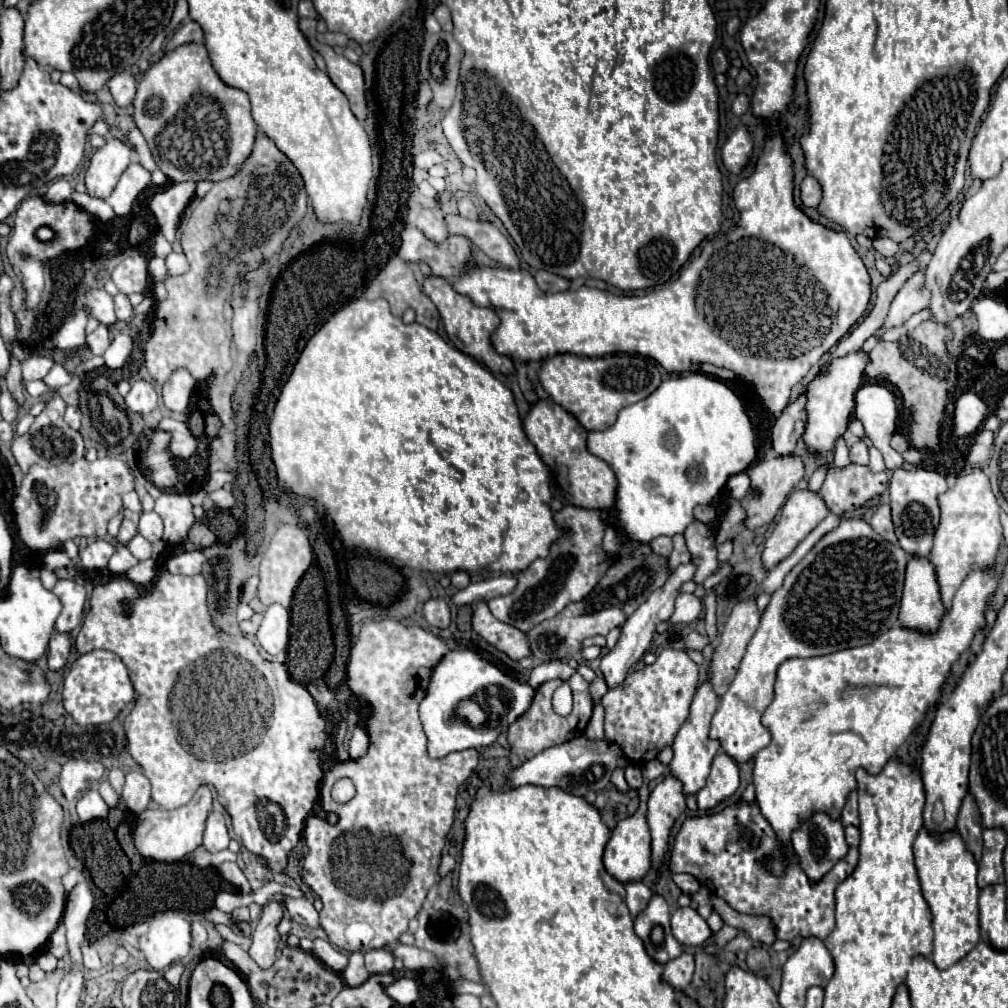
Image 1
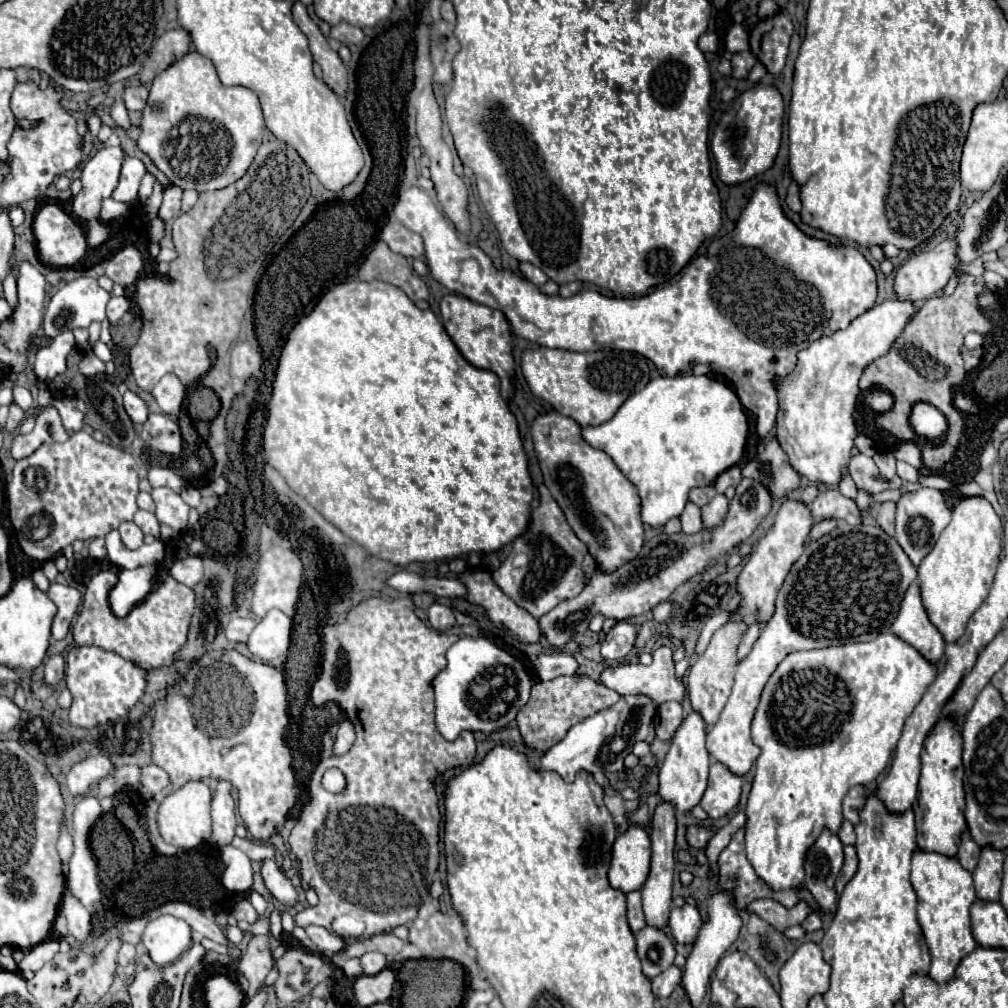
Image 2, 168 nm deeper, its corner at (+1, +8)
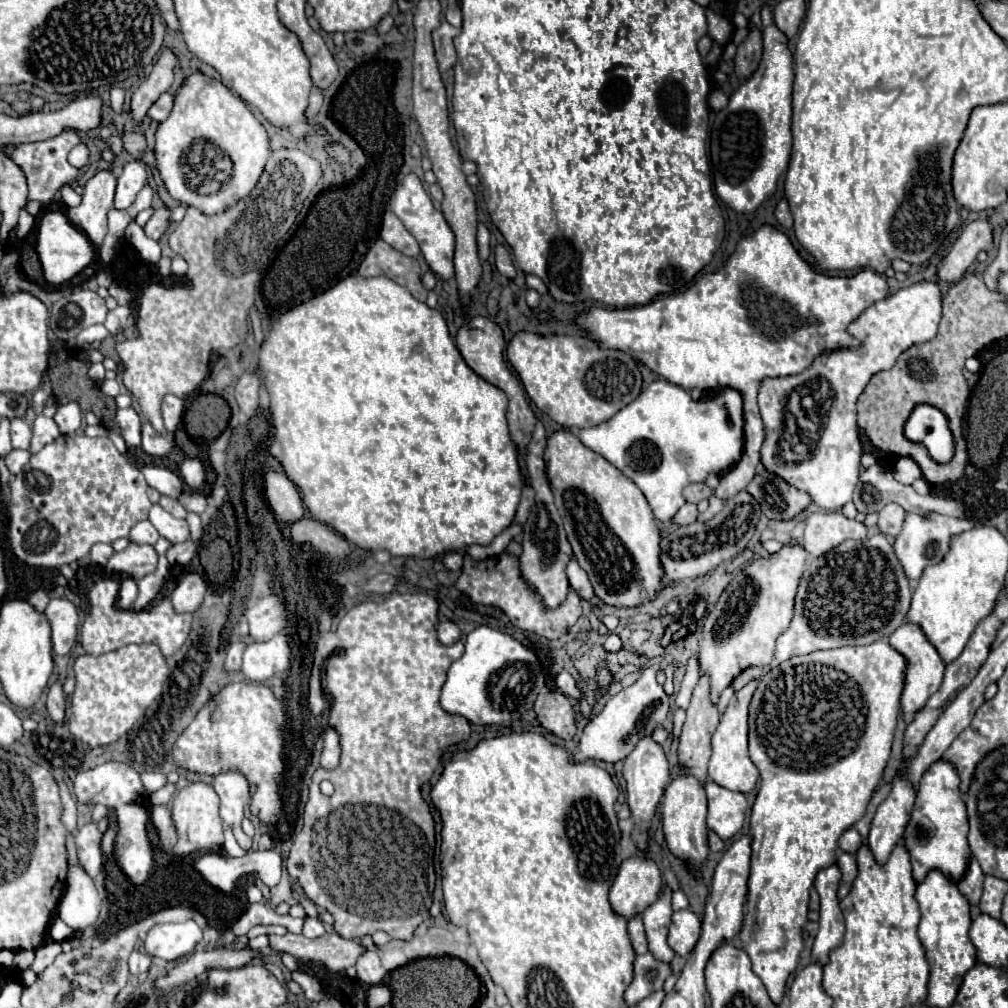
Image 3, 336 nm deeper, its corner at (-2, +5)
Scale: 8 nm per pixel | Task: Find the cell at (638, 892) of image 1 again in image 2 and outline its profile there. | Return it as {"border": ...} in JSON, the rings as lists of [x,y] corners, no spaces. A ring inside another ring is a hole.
{"border":[[[640,891],[628,893],[628,925],[634,933],[638,933],[646,925],[642,903],[640,903]]]}

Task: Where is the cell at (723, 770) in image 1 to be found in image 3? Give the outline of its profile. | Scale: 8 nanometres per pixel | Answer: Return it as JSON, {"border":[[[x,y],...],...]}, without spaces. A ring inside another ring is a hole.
{"border":[[[715,782],[705,784],[705,794],[709,802],[709,814],[707,814],[709,830],[713,830],[721,840],[729,840],[743,828],[747,810],[745,796],[721,788]]]}

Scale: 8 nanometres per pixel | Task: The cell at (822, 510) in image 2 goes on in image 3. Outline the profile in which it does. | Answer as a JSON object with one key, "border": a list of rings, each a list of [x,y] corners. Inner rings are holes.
{"border":[[[841,510],[819,512],[809,516],[805,524],[803,548],[809,552],[811,558],[819,558],[819,554],[827,554],[827,550],[833,550],[845,540],[865,540],[865,538],[867,528],[863,522],[845,518]]]}

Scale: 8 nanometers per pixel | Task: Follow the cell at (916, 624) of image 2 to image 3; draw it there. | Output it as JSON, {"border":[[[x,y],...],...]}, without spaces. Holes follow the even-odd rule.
{"border":[[[903,624],[899,626],[891,638],[889,644],[905,658],[907,668],[905,668],[905,684],[903,684],[903,692],[901,692],[901,712],[903,712],[903,720],[905,724],[911,724],[915,714],[927,704],[929,696],[935,694],[943,682],[943,672],[945,672],[945,664],[941,660],[941,656],[937,654],[937,650],[929,644],[929,640],[925,638],[925,634],[921,632],[919,626],[915,624]]]}

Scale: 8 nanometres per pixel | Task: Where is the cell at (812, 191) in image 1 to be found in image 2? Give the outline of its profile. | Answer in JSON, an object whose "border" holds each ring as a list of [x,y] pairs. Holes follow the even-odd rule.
{"border":[[[792,183],[788,187],[788,195],[786,195],[786,203],[792,211],[800,211],[802,209],[802,203],[800,203],[800,185],[798,183]]]}

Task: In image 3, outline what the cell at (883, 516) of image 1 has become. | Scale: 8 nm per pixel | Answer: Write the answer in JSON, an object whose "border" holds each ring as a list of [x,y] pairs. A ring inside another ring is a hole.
{"border":[[[887,504],[881,512],[879,512],[879,520],[877,520],[877,528],[881,534],[885,536],[897,536],[903,528],[905,522],[905,510],[899,504]]]}

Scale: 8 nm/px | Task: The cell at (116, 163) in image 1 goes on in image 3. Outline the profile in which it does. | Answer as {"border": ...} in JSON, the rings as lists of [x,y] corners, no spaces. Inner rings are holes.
{"border":[[[111,170],[97,172],[83,188],[83,202],[77,208],[67,210],[67,218],[73,226],[81,228],[93,246],[101,246],[107,234],[107,212],[113,208],[115,176]]]}

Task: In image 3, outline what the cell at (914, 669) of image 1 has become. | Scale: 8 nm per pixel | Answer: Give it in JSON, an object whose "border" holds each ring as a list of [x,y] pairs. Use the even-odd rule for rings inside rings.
{"border":[[[887,642],[817,650],[789,658],[765,672],[749,704],[749,758],[761,774],[761,786],[751,812],[753,856],[747,882],[747,910],[739,938],[751,958],[753,972],[763,980],[777,1006],[803,950],[809,888],[817,872],[835,862],[839,836],[865,814],[867,802],[883,776],[897,714],[901,712],[903,672],[905,658]]]}

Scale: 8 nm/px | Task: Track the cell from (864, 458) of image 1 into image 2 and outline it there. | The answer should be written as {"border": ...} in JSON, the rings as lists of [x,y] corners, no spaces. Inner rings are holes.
{"border":[[[856,451],[852,455],[852,459],[848,461],[848,471],[852,475],[852,479],[856,481],[858,489],[866,489],[870,495],[876,495],[880,491],[884,491],[888,487],[888,481],[874,481],[872,477],[878,473],[872,457]]]}

